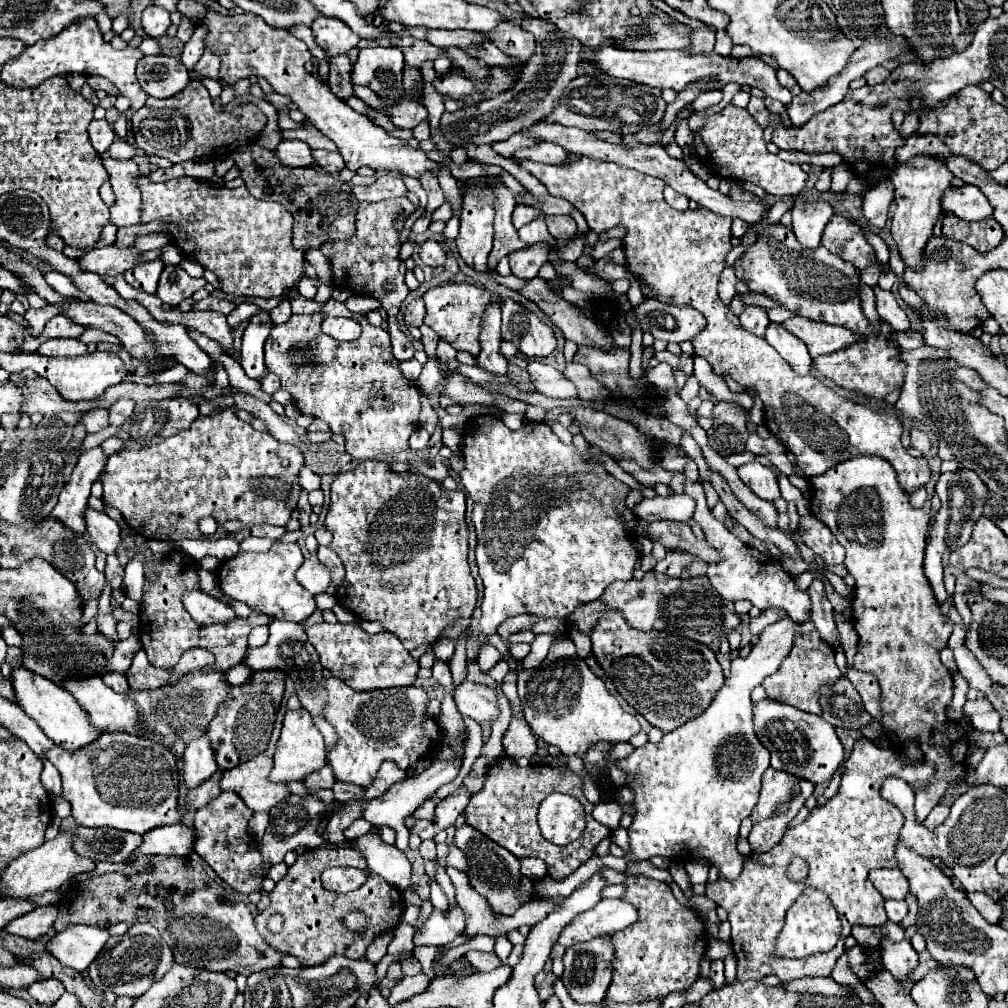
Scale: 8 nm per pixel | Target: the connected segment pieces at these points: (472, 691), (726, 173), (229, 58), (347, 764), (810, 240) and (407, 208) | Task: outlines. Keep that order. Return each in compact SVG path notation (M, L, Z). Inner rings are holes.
M464 681L462 685L458 685L454 689L452 697L456 701L458 711L462 711L462 715L472 717L478 723L492 721L498 713L498 709L496 709L496 689L494 687Z
M730 103L724 107L724 111L708 115L706 123L698 131L692 131L692 137L692 147L698 159L702 163L714 163L714 173L724 179L754 183L776 197L794 197L806 187L808 175L800 169L800 165L782 161L778 155L766 149L762 127L742 107Z
M208 9L208 15L202 23L206 23L210 29L206 37L206 45L222 47L220 79L224 83L236 83L238 79L250 75L266 79L276 93L288 95L298 105L298 109L308 117L308 121L338 145L338 151L344 157L348 169L356 171L366 165L376 171L386 171L390 175L416 177L416 179L422 177L426 171L434 175L442 171L442 165L428 159L422 149L414 149L406 145L404 139L392 137L388 131L372 123L366 115L356 113L342 99L334 97L326 83L314 77L314 73L306 71L304 63L306 59L312 59L312 53L308 51L306 43L296 39L288 29L270 27L262 23L262 19L258 19L258 15L254 13L222 15L212 9Z
M328 677L324 683L328 695L326 695L326 707L322 709L324 719L336 729L336 743L328 753L327 763L334 771L336 781L354 783L360 787L368 787L374 781L374 775L378 773L382 761L394 761L398 767L408 769L412 761L420 757L428 757L440 747L440 731L432 717L426 715L426 703L428 695L420 687L394 687L394 689L374 689L374 691L354 691L346 683L342 683L336 677Z
M796 201L792 207L792 231L800 245L806 249L818 249L822 243L824 227L832 215L834 211L826 201Z
M398 197L398 199L388 199L388 201L378 201L378 203L360 203L358 213L356 213L356 235L344 241L332 241L322 247L322 253L328 257L334 269L334 287L336 289L346 289L352 293L364 293L378 299L382 309L388 313L388 333L392 337L392 349L398 361L408 361L414 357L414 347L408 335L400 329L396 315L400 309L400 303L406 299L409 288L404 283L404 273L406 265L398 261L398 251L400 251L400 235L394 229L394 219L398 213L410 215L416 207L408 201L408 197ZM392 283L396 289L386 291L384 285Z

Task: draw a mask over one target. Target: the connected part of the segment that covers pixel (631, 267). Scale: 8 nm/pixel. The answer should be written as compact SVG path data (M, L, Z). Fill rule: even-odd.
M580 157L564 165L544 165L528 159L518 161L518 165L546 185L550 195L570 201L586 217L590 229L612 229L618 225L628 229L624 235L628 271L636 273L640 281L654 291L658 301L674 307L694 307L704 315L706 327L692 339L694 355L708 359L716 375L732 375L744 389L758 393L764 403L764 425L788 447L806 477L822 475L854 455L874 453L890 461L904 491L912 493L916 487L926 485L930 479L928 463L924 457L910 457L902 447L902 423L892 411L874 411L848 401L812 373L798 375L764 337L744 329L738 315L722 303L716 287L726 265L726 255L732 249L730 217L714 215L704 207L696 211L676 211L662 197L662 179L614 163L598 163Z

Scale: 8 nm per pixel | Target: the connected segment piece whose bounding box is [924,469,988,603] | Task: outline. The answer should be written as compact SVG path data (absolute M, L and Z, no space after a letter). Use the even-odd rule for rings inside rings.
M958 469L954 473L942 473L938 483L936 483L936 495L942 501L942 507L934 519L932 531L930 531L930 541L926 547L926 559L924 559L924 575L930 581L930 587L934 591L934 597L938 603L944 603L948 599L948 593L942 585L942 553L948 549L946 543L966 543L970 539L972 527L982 515L982 507L988 499L988 489L980 481L980 477L974 471Z

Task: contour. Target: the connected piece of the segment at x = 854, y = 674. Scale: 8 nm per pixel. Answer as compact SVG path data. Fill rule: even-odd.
M848 667L846 678L856 687L856 691L860 693L862 701L864 701L864 709L874 717L874 721L882 723L882 713L880 713L880 685L876 681L874 675L863 673Z

